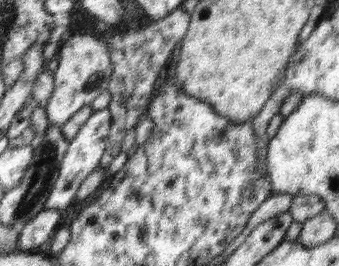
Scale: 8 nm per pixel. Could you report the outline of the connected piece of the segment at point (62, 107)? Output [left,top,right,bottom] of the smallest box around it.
[45,34,113,127]

